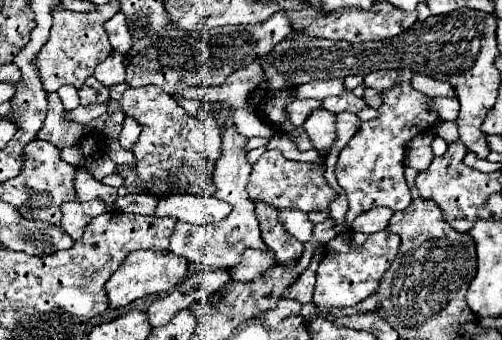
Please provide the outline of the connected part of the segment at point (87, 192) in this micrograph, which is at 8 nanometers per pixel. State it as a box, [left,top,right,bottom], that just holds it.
[74,171,118,211]

